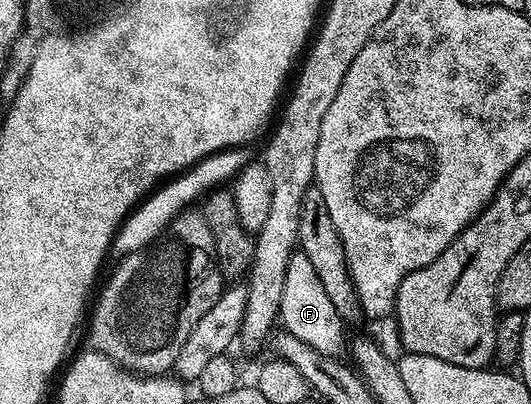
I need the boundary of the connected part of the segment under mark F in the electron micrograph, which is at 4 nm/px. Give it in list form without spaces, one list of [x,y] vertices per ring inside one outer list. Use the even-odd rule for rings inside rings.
[[[297,251],[287,263],[286,280],[282,287],[282,301],[278,316],[281,326],[289,335],[297,337],[323,355],[339,356],[344,341],[344,322],[336,313],[313,264],[306,255]]]

